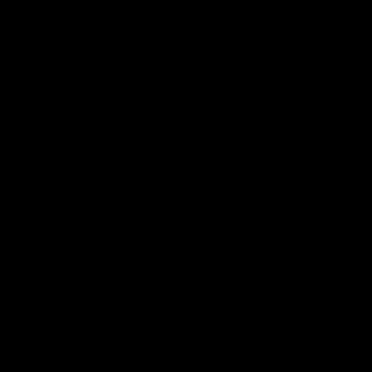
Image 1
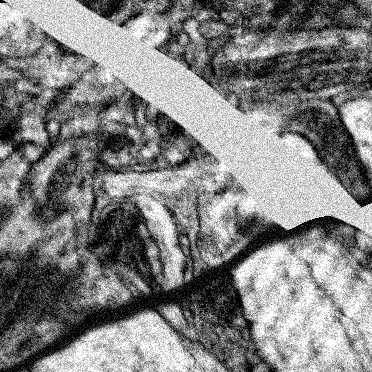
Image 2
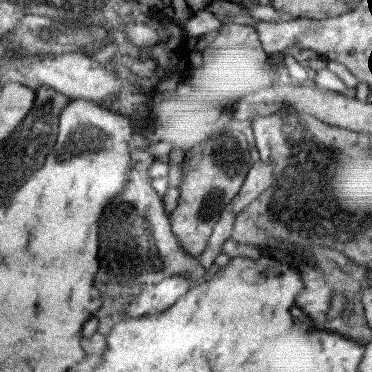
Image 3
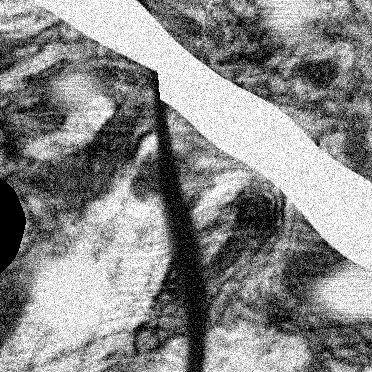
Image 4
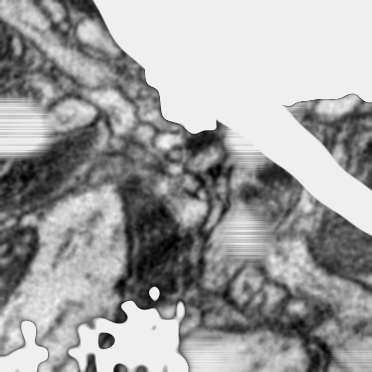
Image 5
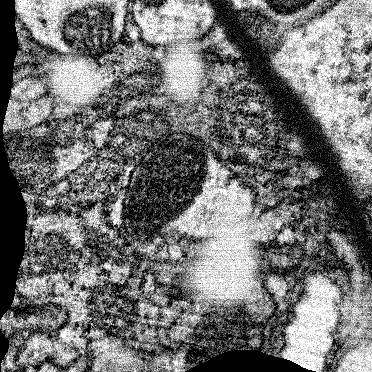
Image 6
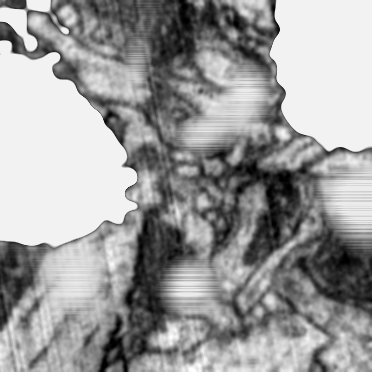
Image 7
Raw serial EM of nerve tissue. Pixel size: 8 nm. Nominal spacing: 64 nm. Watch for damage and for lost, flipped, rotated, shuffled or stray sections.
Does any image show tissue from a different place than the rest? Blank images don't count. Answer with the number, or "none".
6

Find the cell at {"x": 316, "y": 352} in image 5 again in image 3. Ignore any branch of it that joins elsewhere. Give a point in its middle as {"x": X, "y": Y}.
{"x": 302, "y": 323}

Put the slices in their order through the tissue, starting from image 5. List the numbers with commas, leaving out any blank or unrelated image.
5, 7, 3, 4, 2

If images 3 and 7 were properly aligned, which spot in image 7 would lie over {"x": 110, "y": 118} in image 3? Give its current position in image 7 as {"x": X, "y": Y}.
{"x": 173, "y": 145}

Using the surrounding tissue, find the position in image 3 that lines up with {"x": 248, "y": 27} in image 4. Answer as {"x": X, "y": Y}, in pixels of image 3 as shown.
{"x": 157, "y": 14}

